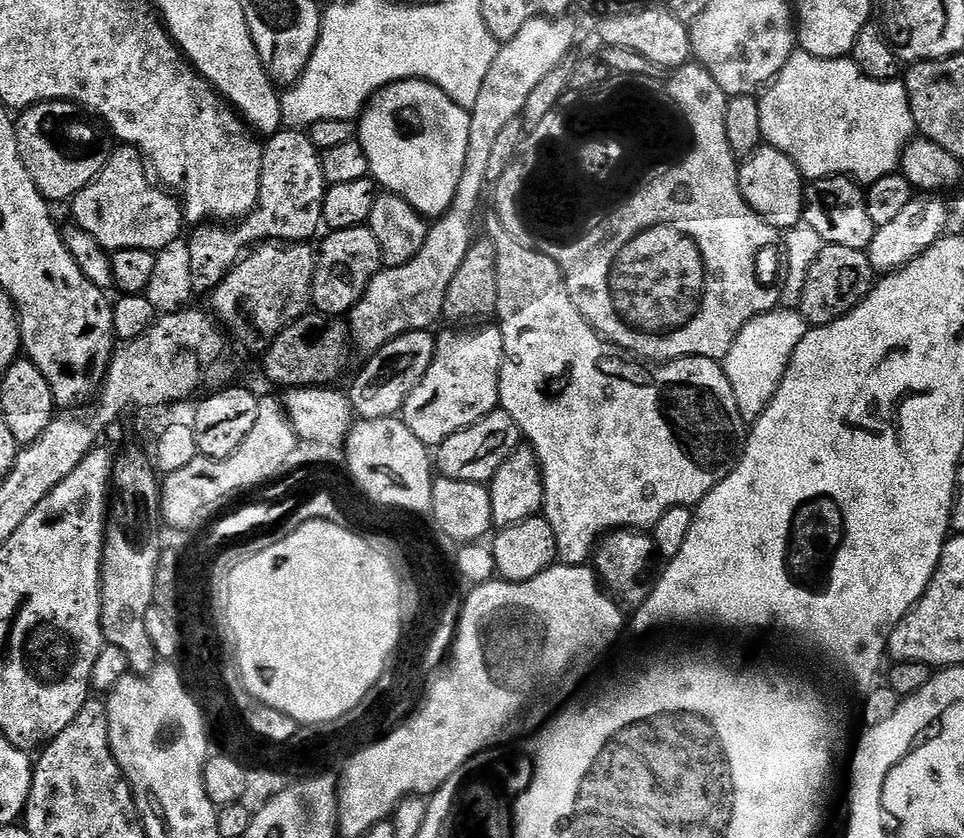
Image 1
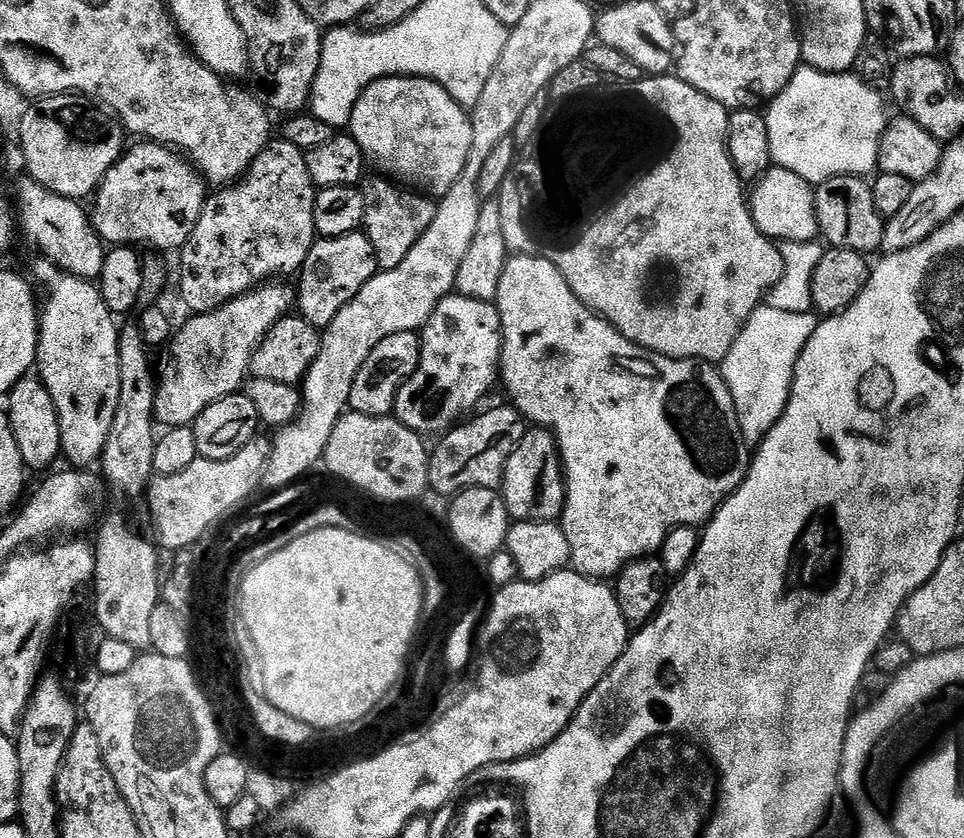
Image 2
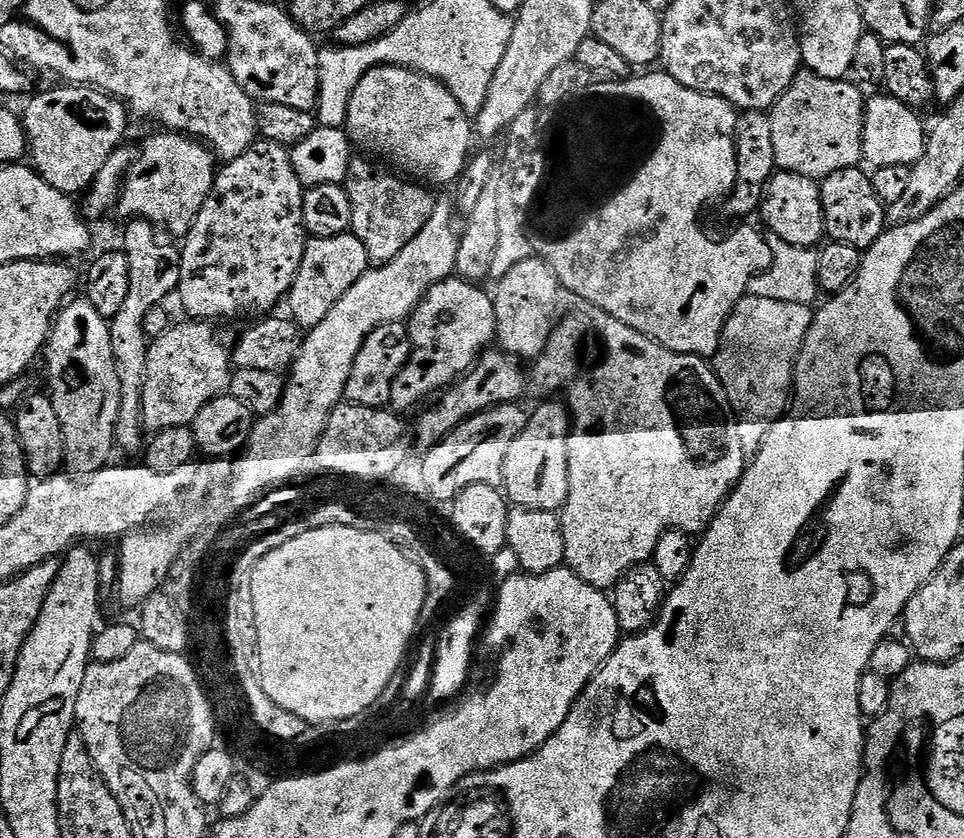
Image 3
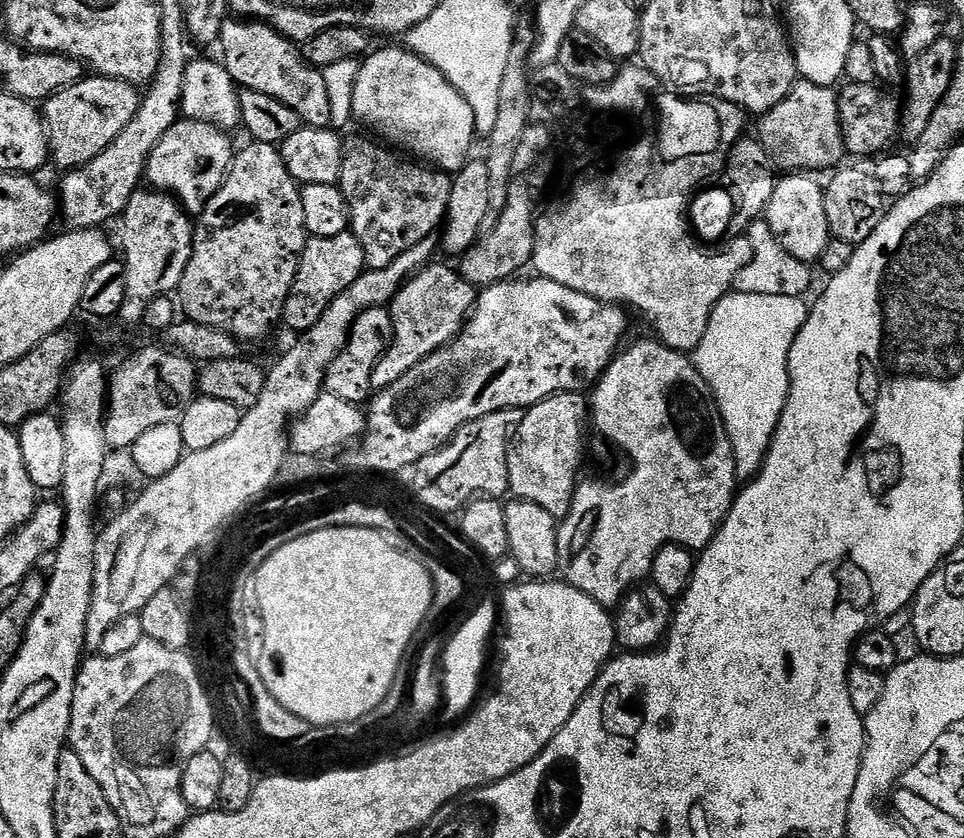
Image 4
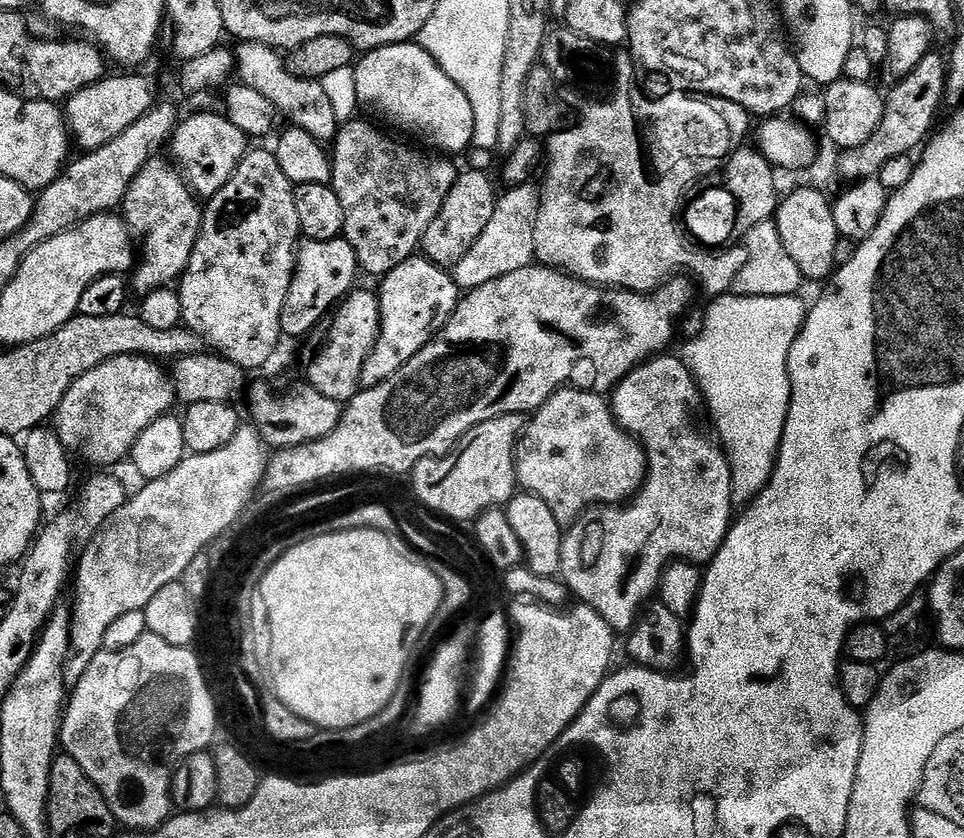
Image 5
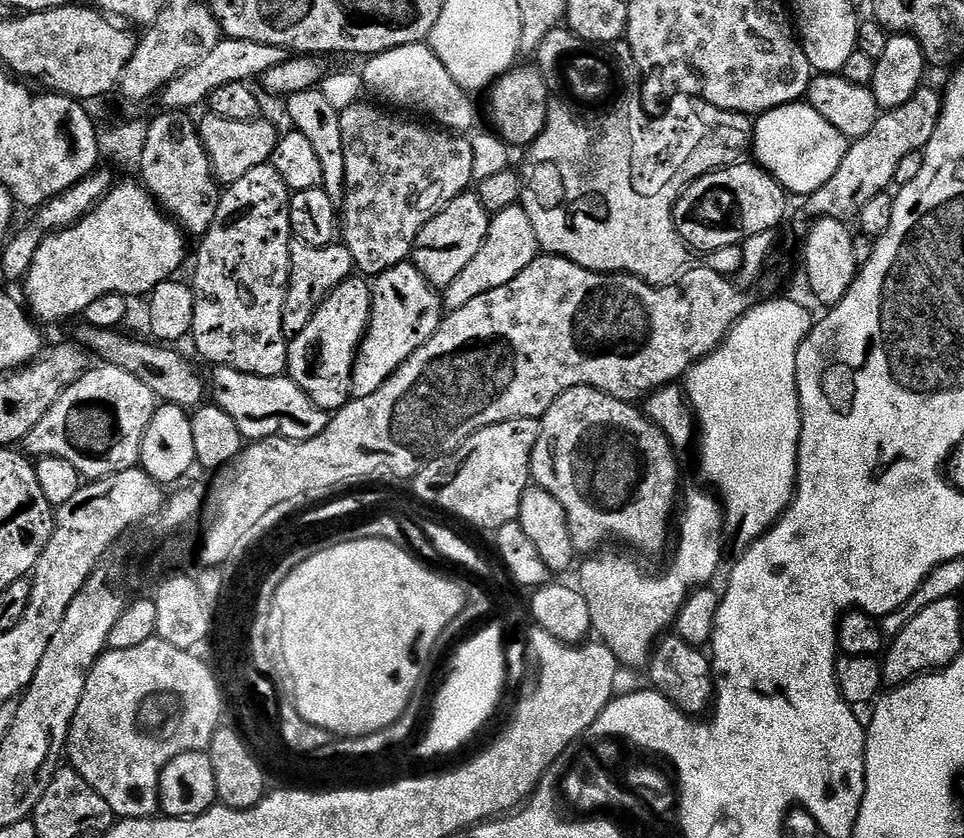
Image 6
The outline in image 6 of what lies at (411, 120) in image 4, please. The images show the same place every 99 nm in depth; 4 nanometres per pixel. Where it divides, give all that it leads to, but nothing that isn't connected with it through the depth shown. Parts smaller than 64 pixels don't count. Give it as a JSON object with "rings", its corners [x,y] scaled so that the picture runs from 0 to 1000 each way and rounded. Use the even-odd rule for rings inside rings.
{"rings":[[[443,51],[422,53],[421,55],[413,55],[406,57],[399,62],[393,62],[391,67],[381,68],[377,73],[378,91],[376,86],[376,100],[383,105],[391,121],[397,122],[399,125],[411,129],[424,129],[427,134],[437,134],[449,149],[455,150],[462,155],[468,155],[474,160],[485,160],[491,156],[490,152],[494,148],[494,131],[490,126],[487,111],[475,103],[475,98],[471,98],[471,93],[467,93],[467,88],[463,84],[463,79],[459,79],[459,74],[448,63],[447,56]]]}

